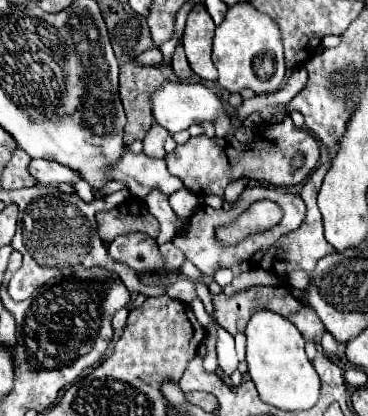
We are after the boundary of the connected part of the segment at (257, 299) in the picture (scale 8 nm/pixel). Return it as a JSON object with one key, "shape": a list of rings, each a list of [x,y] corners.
{"shape":[[[251,287],[247,291],[241,291],[237,295],[213,295],[213,307],[215,307],[215,317],[217,323],[227,329],[229,333],[233,333],[233,325],[237,331],[245,331],[247,321],[253,317],[253,313],[257,311],[273,311],[273,313],[281,313],[285,319],[289,319],[303,335],[305,341],[311,343],[319,343],[323,333],[325,333],[325,325],[321,323],[321,319],[317,317],[317,313],[313,309],[309,309],[307,305],[307,297],[305,291],[297,291],[291,287]]]}

